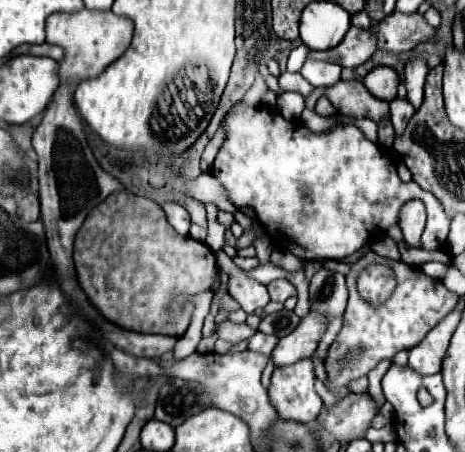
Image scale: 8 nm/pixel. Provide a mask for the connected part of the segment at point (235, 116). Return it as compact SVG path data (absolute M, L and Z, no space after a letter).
M235 104L223 120L225 140L215 156L211 173L229 192L229 200L235 206L251 206L257 212L259 222L269 232L273 244L281 250L289 250L301 260L331 258L343 260L363 248L373 232L377 232L377 206L387 198L387 228L397 224L401 206L413 198L419 198L426 206L427 224L421 241L425 250L443 248L449 234L449 218L443 206L431 192L421 190L415 182L405 184L397 176L395 164L369 142L355 124L335 124L327 132L311 132L305 124L285 120L279 110L267 106Z

